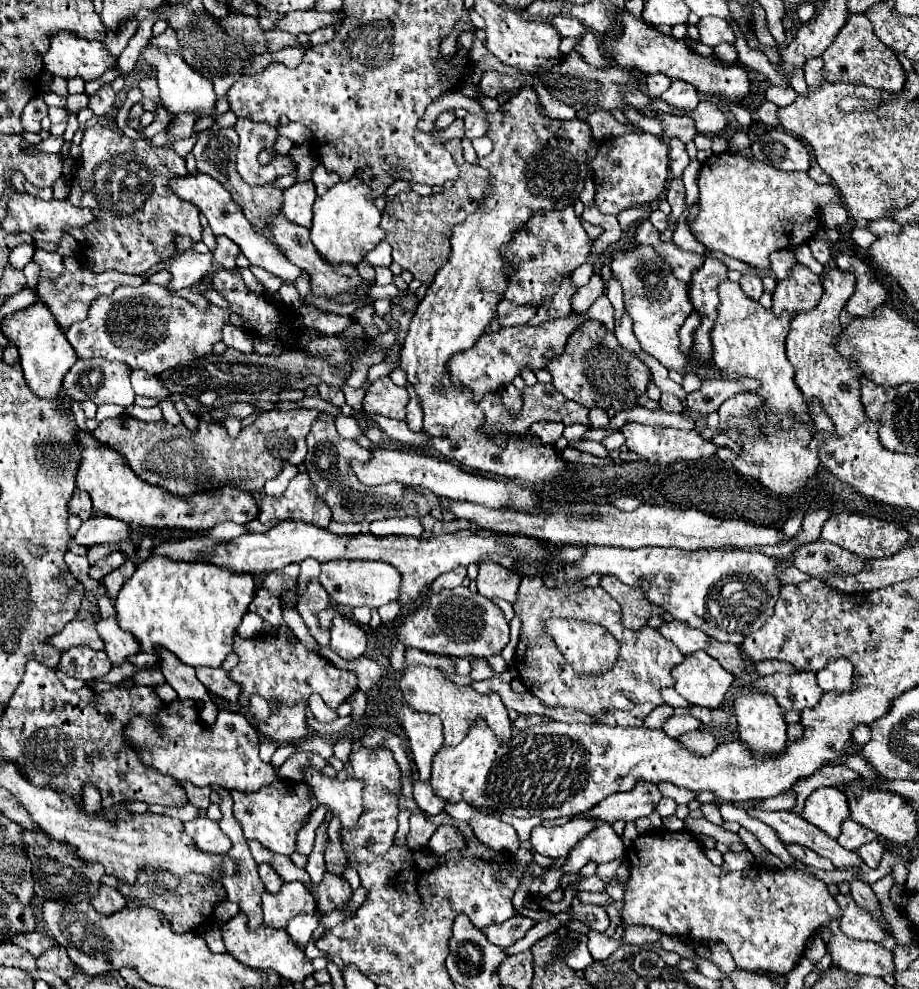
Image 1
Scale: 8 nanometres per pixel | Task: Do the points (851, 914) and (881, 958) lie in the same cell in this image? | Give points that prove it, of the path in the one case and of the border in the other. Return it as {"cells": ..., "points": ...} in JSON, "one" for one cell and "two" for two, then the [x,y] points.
{"cells":"two","points":[[838,920],[841,933],[845,937],[857,941],[872,941],[881,943]]}

